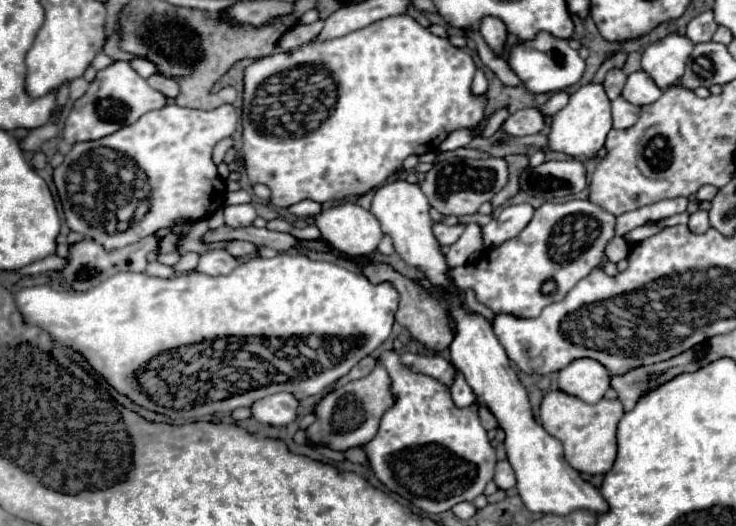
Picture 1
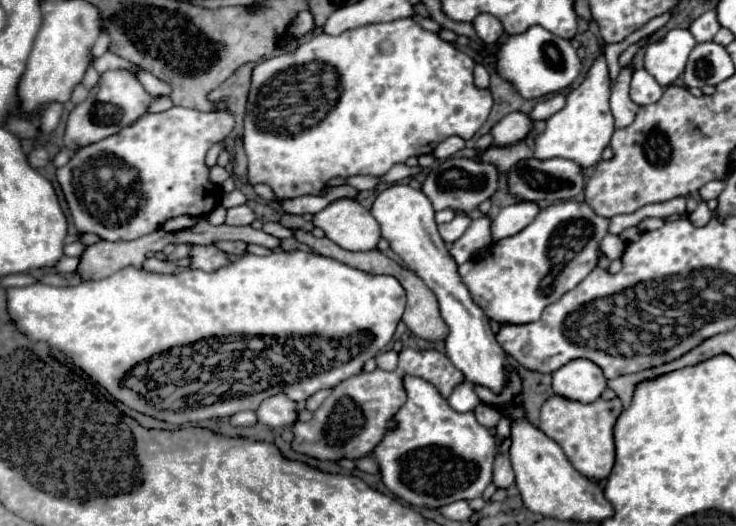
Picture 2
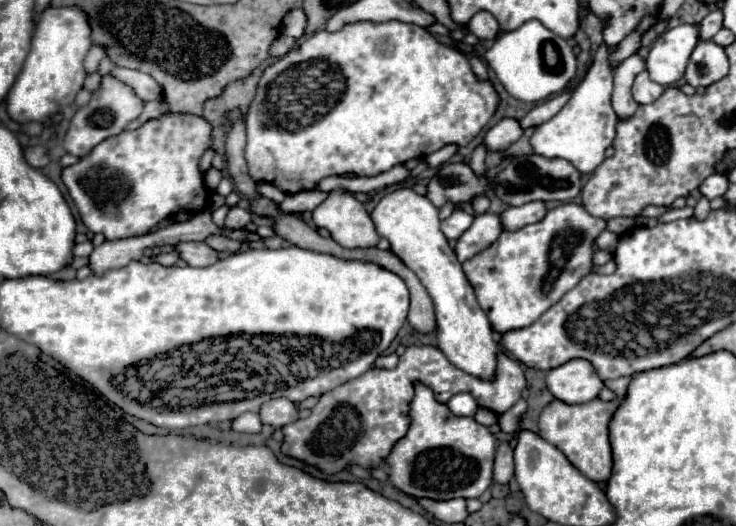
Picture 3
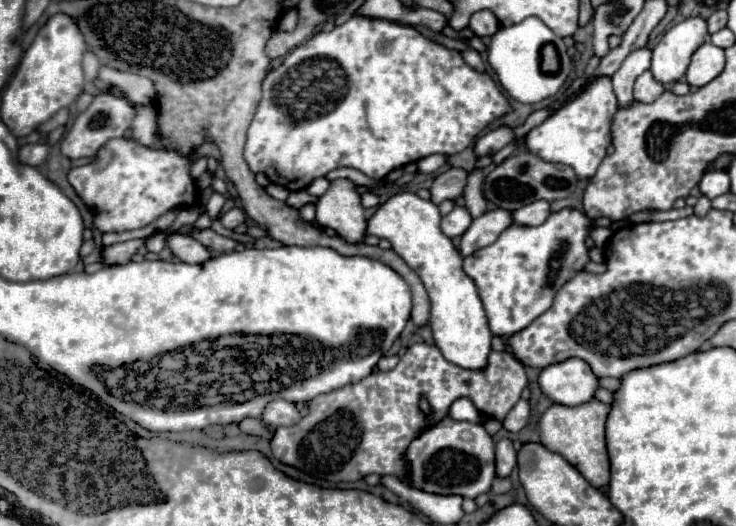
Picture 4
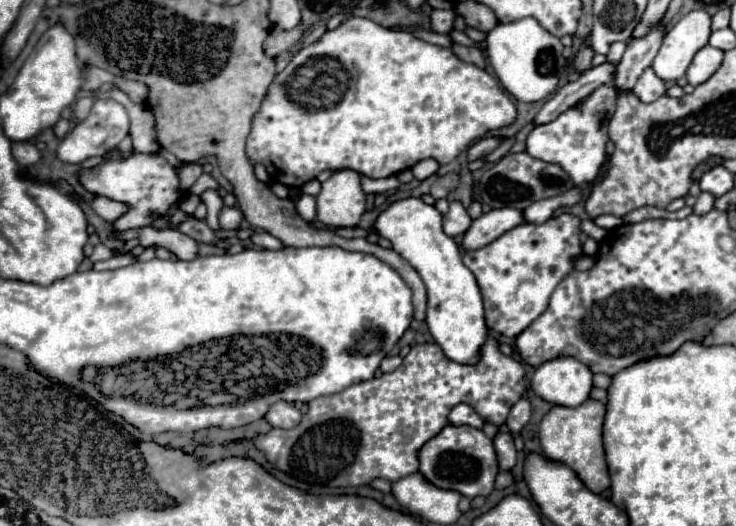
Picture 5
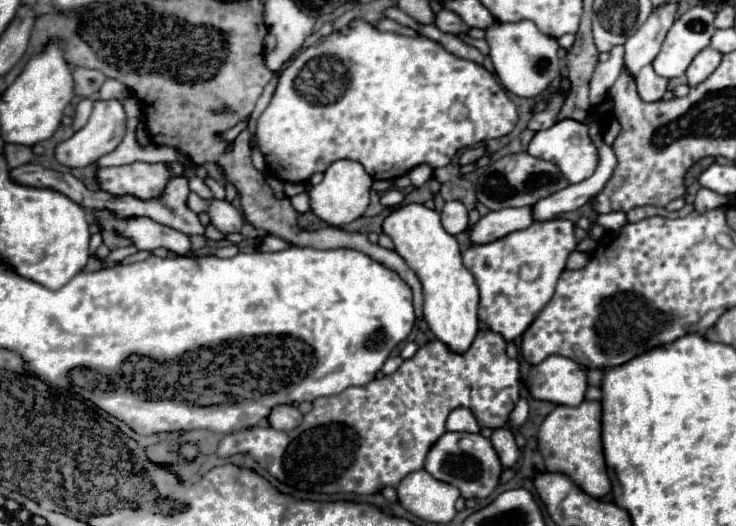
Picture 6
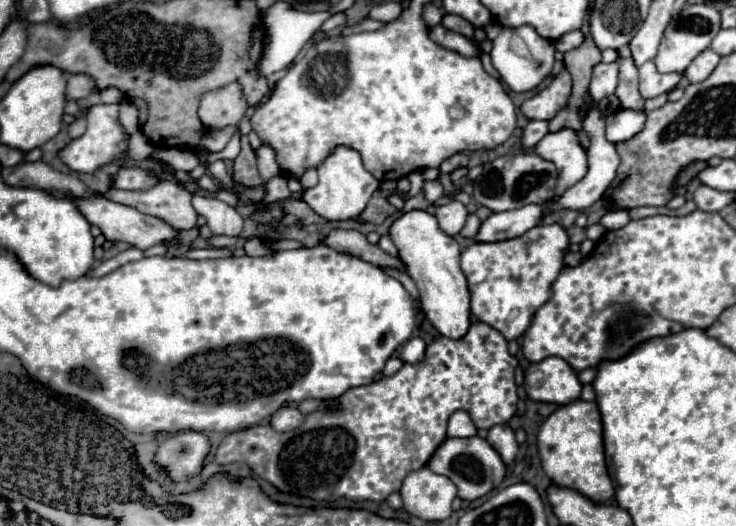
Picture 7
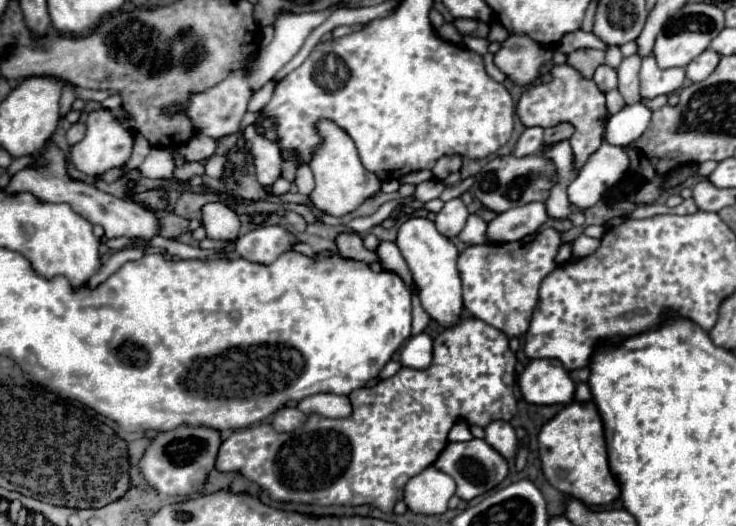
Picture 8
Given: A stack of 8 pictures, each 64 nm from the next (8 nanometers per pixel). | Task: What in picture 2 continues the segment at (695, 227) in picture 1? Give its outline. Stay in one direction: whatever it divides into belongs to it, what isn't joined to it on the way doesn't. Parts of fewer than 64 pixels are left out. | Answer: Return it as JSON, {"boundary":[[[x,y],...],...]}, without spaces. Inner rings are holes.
{"boundary":[[[700,200],[700,202],[698,202],[698,208],[690,214],[690,220],[692,220],[692,224],[696,224],[696,226],[704,226],[704,224],[708,224],[710,216],[712,216],[710,208],[706,206],[704,200]]]}

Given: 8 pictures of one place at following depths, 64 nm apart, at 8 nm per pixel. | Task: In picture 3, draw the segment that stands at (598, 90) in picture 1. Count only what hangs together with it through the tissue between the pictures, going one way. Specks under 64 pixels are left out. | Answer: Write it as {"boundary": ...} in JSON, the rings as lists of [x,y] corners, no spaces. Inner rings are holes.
{"boundary":[[[600,44],[594,54],[594,64],[588,70],[584,82],[574,90],[572,98],[566,102],[566,106],[548,122],[536,126],[532,134],[532,148],[534,154],[540,154],[544,158],[562,158],[568,160],[580,174],[590,174],[596,170],[598,164],[604,160],[604,152],[608,146],[612,146],[612,140],[616,136],[616,112],[610,104],[612,98],[612,70],[608,68],[608,46]]]}

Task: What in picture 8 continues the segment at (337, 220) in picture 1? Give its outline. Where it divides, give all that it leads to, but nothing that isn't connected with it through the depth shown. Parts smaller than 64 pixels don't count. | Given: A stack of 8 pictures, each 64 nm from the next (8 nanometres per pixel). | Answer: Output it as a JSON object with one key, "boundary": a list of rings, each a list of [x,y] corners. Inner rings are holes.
{"boundary":[[[324,118],[316,124],[316,132],[320,136],[320,142],[314,148],[312,158],[308,162],[308,166],[314,172],[314,180],[316,180],[316,188],[310,194],[310,198],[320,212],[344,216],[344,214],[356,210],[374,192],[378,192],[382,182],[362,166],[350,134],[346,130],[342,130],[336,122]]]}

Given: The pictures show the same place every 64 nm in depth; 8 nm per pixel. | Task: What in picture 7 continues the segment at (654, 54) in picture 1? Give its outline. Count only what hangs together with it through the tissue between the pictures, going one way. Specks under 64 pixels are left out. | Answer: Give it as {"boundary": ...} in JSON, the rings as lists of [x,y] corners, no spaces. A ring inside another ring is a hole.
{"boundary":[[[694,4],[684,8],[664,30],[664,36],[660,40],[660,48],[658,54],[654,58],[654,64],[660,72],[684,72],[686,66],[702,52],[710,46],[712,38],[718,34],[720,30],[720,12],[714,10],[708,4]]]}

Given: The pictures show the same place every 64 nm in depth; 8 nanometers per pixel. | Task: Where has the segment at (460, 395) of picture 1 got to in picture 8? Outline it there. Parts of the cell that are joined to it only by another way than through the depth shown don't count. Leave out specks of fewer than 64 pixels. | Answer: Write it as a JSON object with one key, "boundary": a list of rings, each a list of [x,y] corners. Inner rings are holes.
{"boundary":[[[464,420],[456,422],[454,428],[452,428],[452,432],[448,434],[448,440],[450,442],[468,442],[468,440],[472,440],[472,434],[468,430],[468,424]]]}

